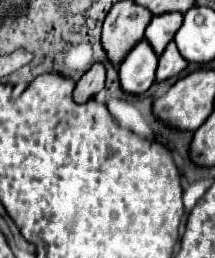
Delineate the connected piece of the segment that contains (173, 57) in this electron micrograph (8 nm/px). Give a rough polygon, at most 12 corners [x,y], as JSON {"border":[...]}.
{"border":[[171,41],[159,57],[157,83],[185,71],[187,61]]}

